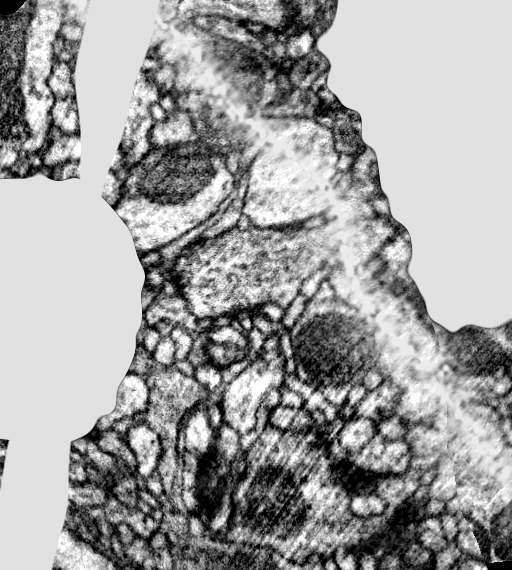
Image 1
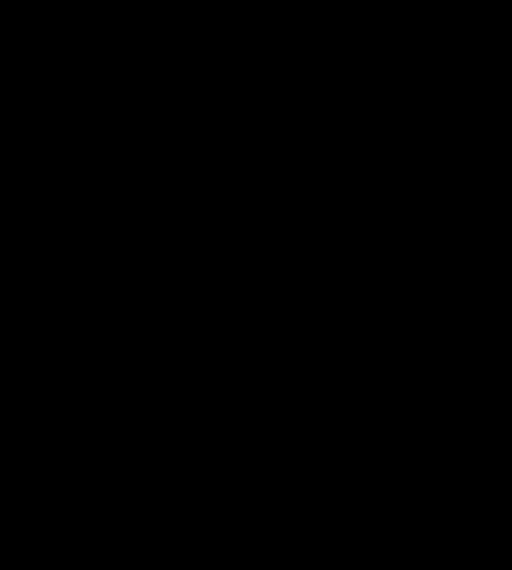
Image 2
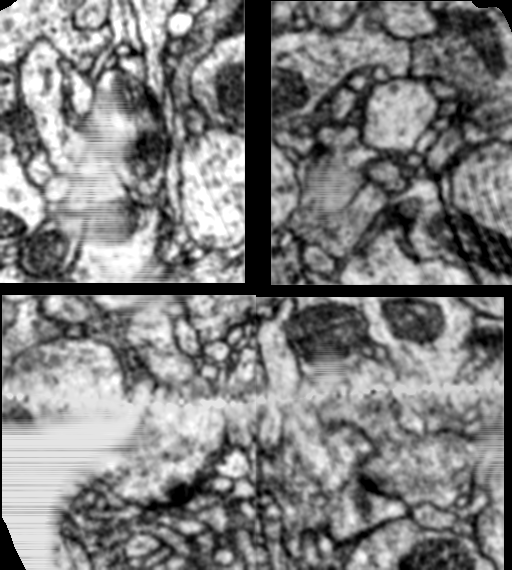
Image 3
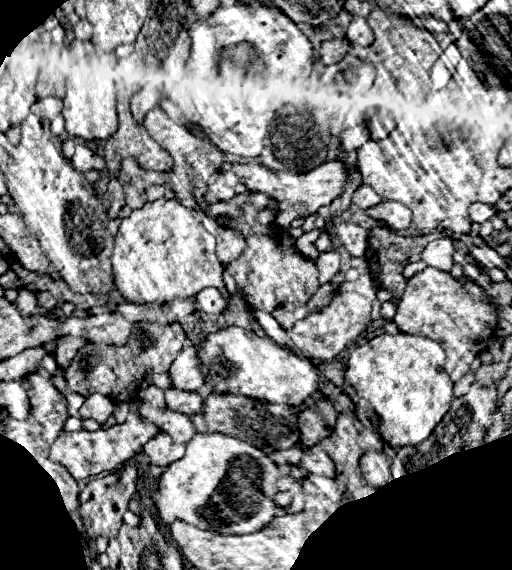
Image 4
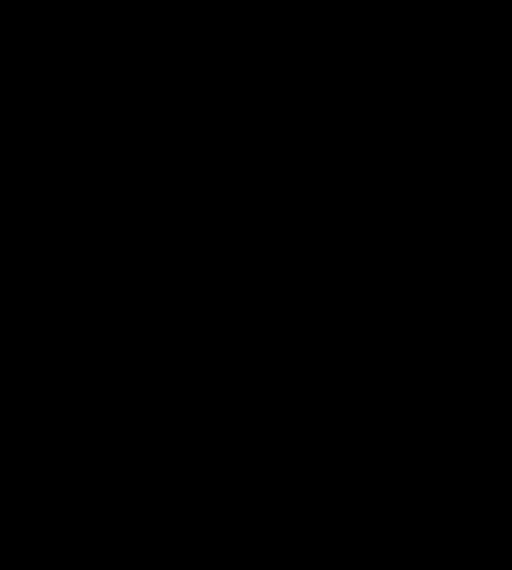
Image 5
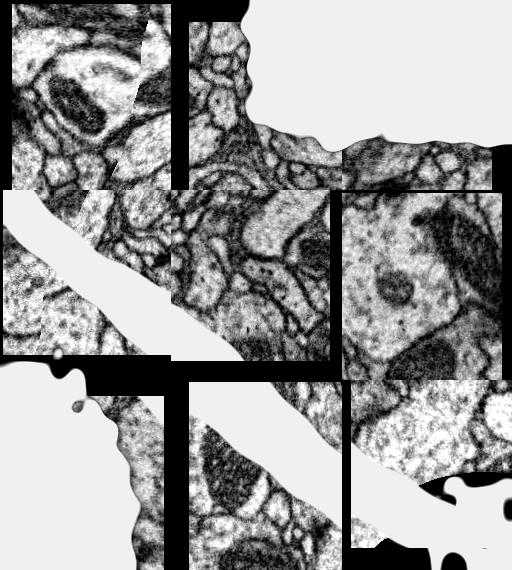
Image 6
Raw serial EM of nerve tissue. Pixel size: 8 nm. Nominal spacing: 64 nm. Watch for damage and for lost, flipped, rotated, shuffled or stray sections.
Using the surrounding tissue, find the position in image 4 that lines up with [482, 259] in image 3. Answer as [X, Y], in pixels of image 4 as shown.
[180, 18]

